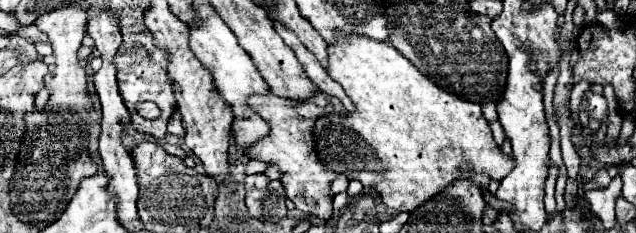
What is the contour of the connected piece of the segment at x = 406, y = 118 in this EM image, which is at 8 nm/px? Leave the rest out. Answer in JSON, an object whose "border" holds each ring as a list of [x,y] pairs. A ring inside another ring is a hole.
{"border":[[[345,36],[345,38],[341,38],[337,44],[333,44],[333,46],[329,46],[329,62],[331,62],[331,66],[329,66],[329,76],[331,78],[337,78],[337,82],[345,88],[345,92],[347,92],[347,96],[353,100],[353,104],[355,104],[355,108],[357,108],[357,112],[353,112],[351,116],[339,116],[339,114],[331,114],[329,118],[319,118],[317,122],[315,122],[315,136],[317,138],[321,138],[321,146],[319,146],[319,150],[325,154],[325,158],[323,158],[323,162],[329,166],[329,168],[333,168],[337,174],[345,174],[347,178],[357,178],[357,180],[361,180],[363,182],[363,186],[371,186],[371,188],[375,188],[377,192],[379,192],[379,196],[383,196],[383,202],[385,202],[385,206],[389,206],[389,208],[393,208],[393,210],[399,210],[399,212],[413,212],[415,208],[419,208],[421,206],[421,202],[425,204],[429,198],[433,198],[435,194],[439,194],[439,192],[443,192],[445,190],[445,186],[449,186],[451,182],[455,182],[457,178],[461,178],[461,164],[463,162],[469,162],[471,166],[473,166],[473,172],[481,172],[481,174],[487,174],[491,180],[495,180],[495,182],[501,182],[511,170],[513,170],[513,166],[515,166],[515,160],[511,158],[511,156],[507,156],[507,154],[503,154],[501,152],[501,148],[497,146],[497,142],[493,140],[493,134],[491,134],[491,128],[489,128],[489,124],[487,124],[487,120],[485,120],[485,116],[483,116],[483,112],[481,112],[481,106],[477,104],[477,102],[467,102],[467,100],[463,100],[463,98],[459,98],[459,96],[455,96],[455,94],[449,94],[449,92],[445,92],[443,88],[439,88],[435,82],[431,82],[425,74],[421,74],[399,50],[395,50],[393,46],[389,46],[389,44],[383,44],[383,42],[373,42],[371,38],[365,38],[365,36]]]}

